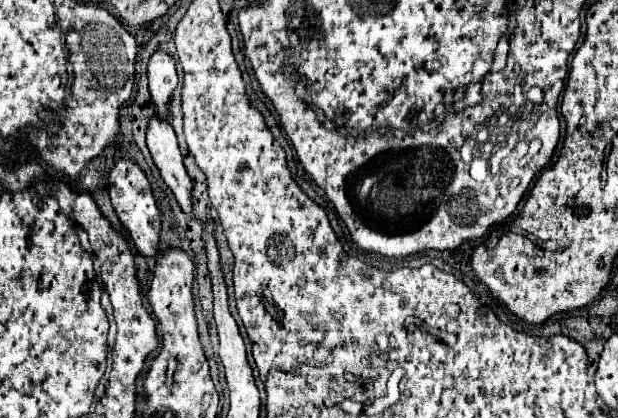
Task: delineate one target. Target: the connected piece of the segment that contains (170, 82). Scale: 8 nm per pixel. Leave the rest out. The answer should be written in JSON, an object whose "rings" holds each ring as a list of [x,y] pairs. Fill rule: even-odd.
{"rings":[[[155,49],[147,65],[147,77],[149,77],[151,97],[157,105],[157,115],[169,119],[167,105],[173,89],[177,87],[177,71],[175,71],[173,57],[163,49]]]}

